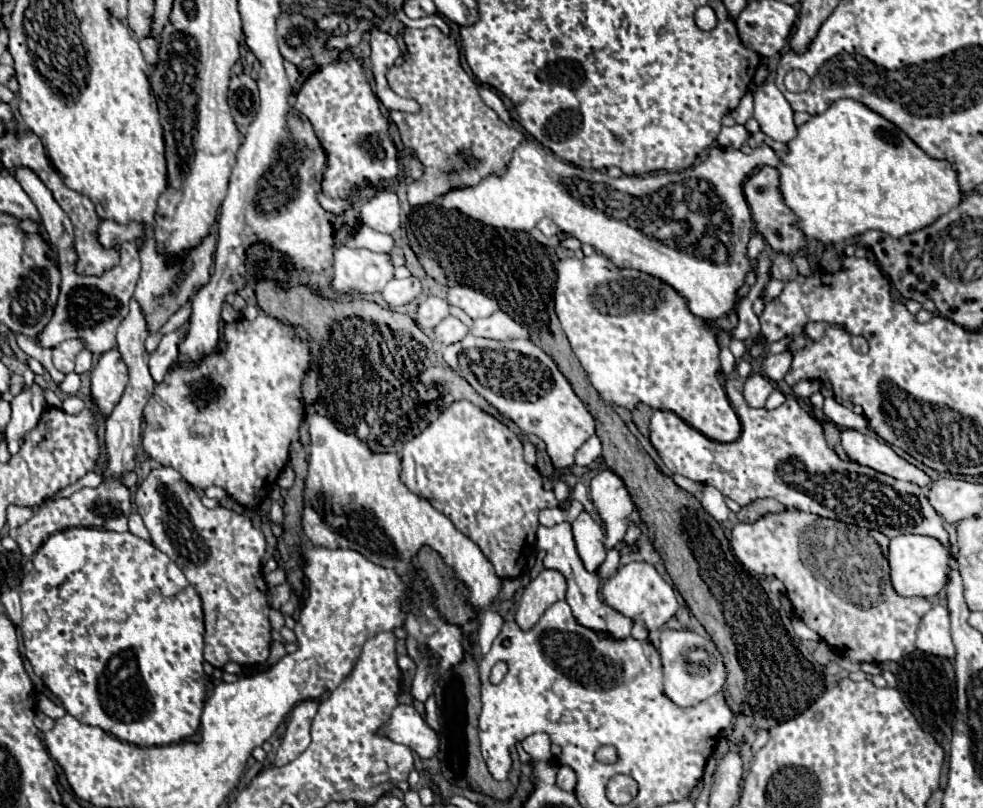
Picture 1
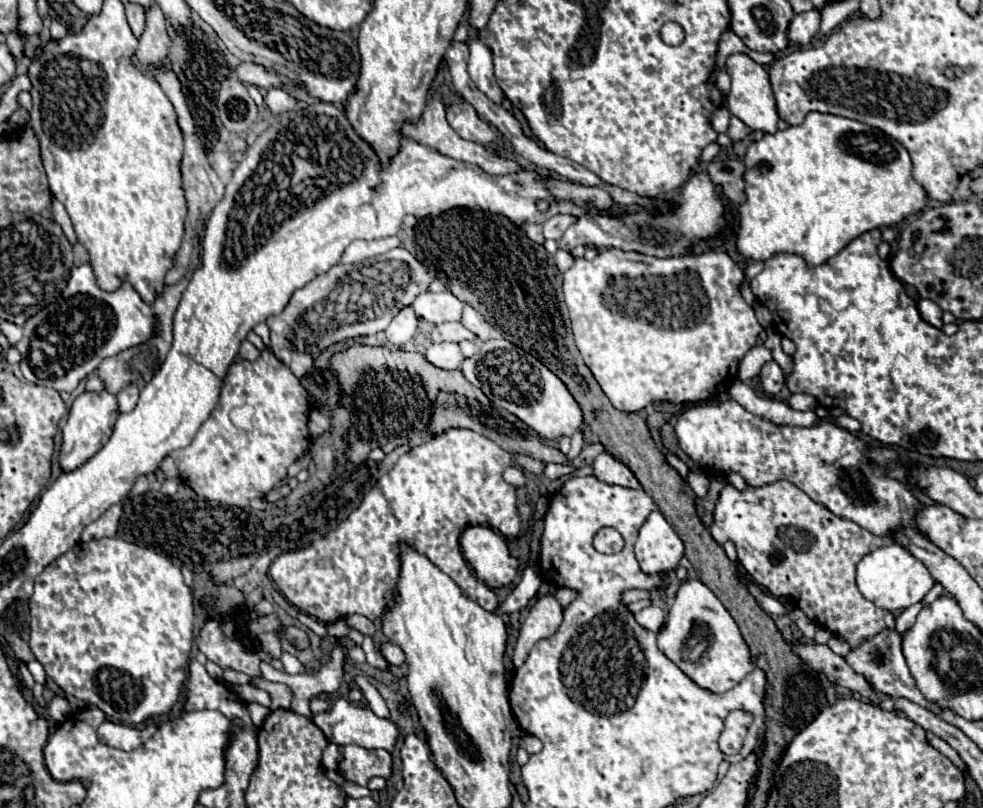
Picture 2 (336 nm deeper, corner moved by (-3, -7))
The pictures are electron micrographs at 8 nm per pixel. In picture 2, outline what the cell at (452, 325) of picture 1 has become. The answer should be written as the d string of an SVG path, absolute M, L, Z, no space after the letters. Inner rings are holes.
M439 343L439 345L431 345L427 349L425 359L439 369L453 371L453 369L459 369L463 355L461 355L457 343Z

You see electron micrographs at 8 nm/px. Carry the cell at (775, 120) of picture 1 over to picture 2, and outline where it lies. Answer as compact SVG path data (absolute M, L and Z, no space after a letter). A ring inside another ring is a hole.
M737 53L737 55L727 57L725 69L731 77L731 91L729 91L729 99L727 99L731 115L739 117L747 127L751 127L755 131L763 131L763 133L777 131L779 115L777 115L777 107L775 107L769 75L767 75L765 67L757 65L751 57Z

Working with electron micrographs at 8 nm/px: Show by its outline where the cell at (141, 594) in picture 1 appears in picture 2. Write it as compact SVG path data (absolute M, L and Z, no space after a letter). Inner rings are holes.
M119 537L113 539L99 539L99 541L89 541L89 543L77 543L73 549L69 549L65 555L55 559L51 565L45 567L41 575L35 579L35 593L29 599L29 611L31 611L31 651L37 657L37 661L45 667L45 673L61 687L65 695L73 695L77 699L83 699L95 707L99 707L107 719L123 723L127 721L129 725L143 725L145 719L169 713L169 709L175 705L181 685L185 683L185 669L189 661L189 651L191 651L191 637L193 637L193 597L191 589L185 585L181 569L175 567L169 559L161 557L159 553L127 543Z

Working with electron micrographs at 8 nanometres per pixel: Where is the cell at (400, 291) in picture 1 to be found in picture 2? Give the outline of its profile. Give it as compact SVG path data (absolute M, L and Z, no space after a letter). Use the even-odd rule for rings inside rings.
M405 307L405 309L401 309L393 317L391 325L385 329L385 335L387 335L387 341L391 345L401 347L401 345L405 345L405 343L411 341L411 337L415 335L415 331L417 331L417 317L415 317L415 313L413 313L411 307Z

